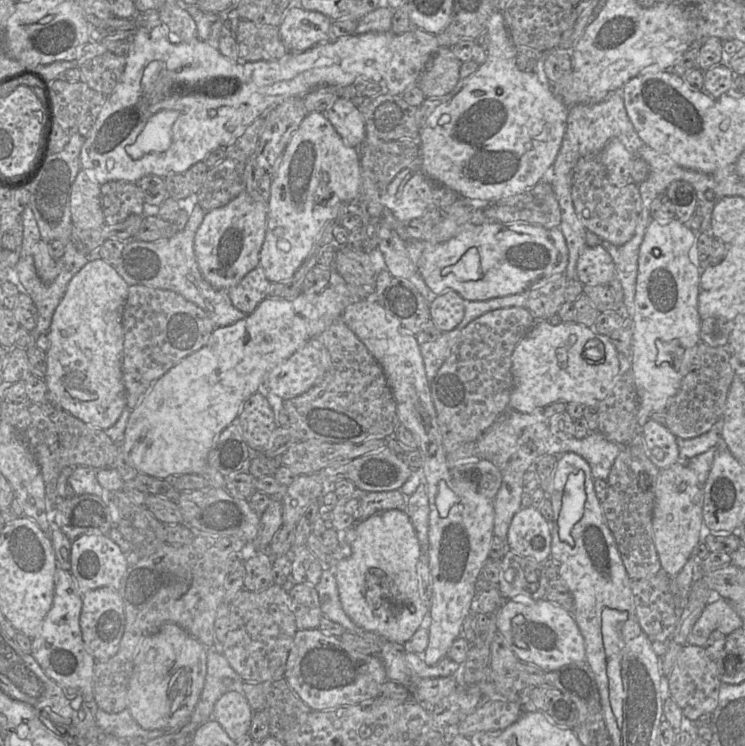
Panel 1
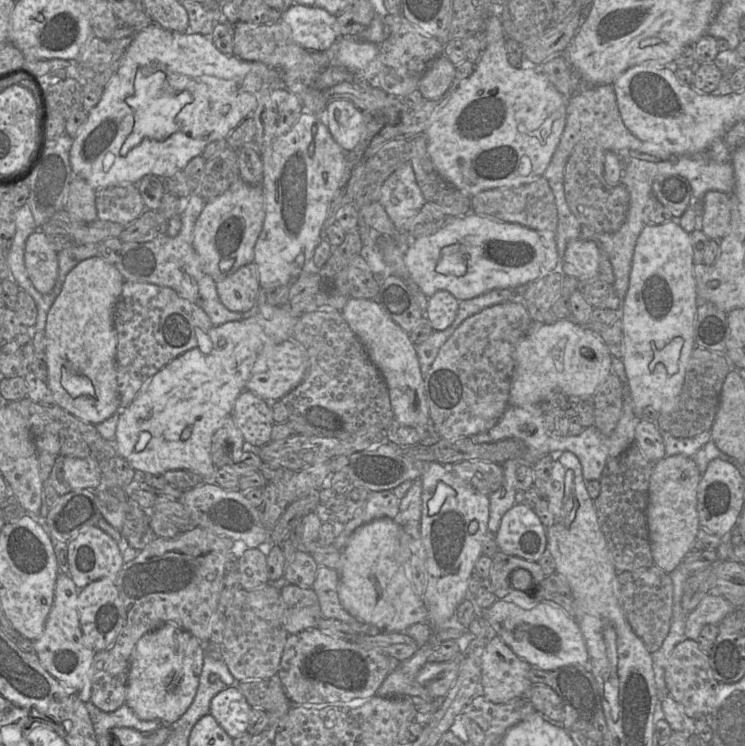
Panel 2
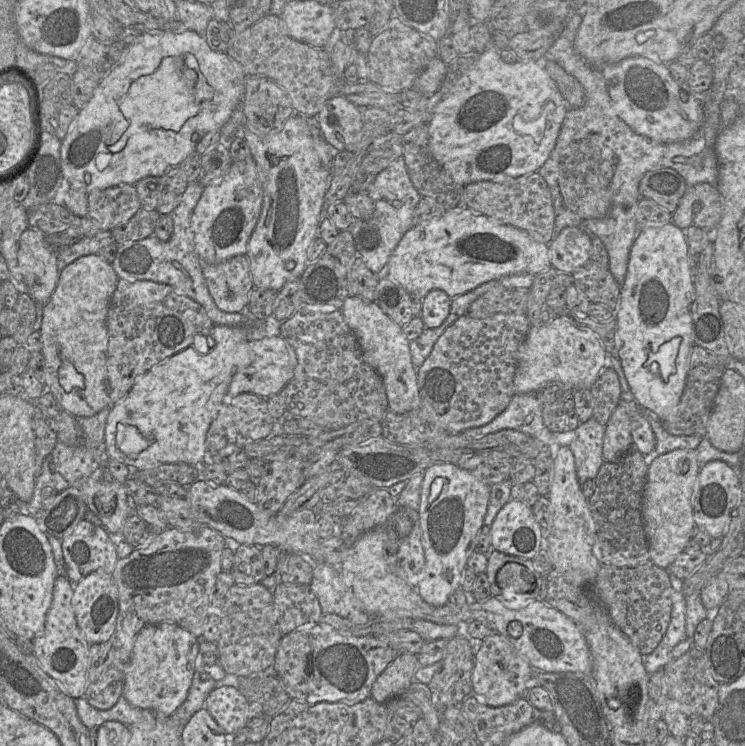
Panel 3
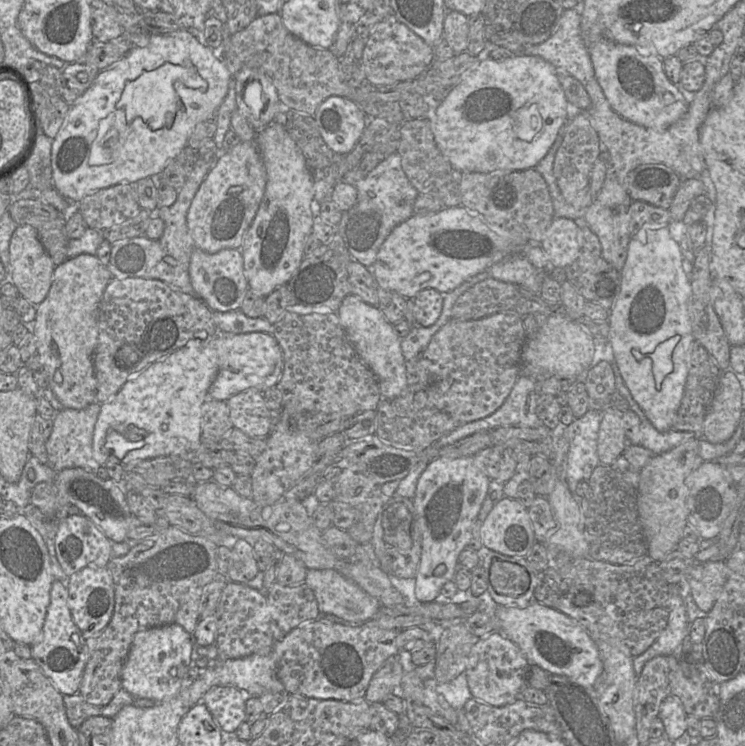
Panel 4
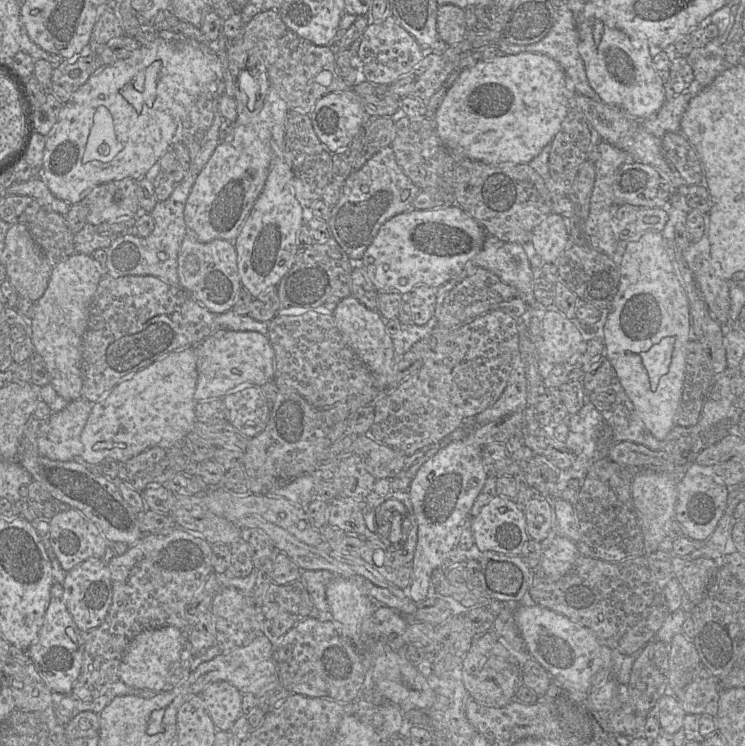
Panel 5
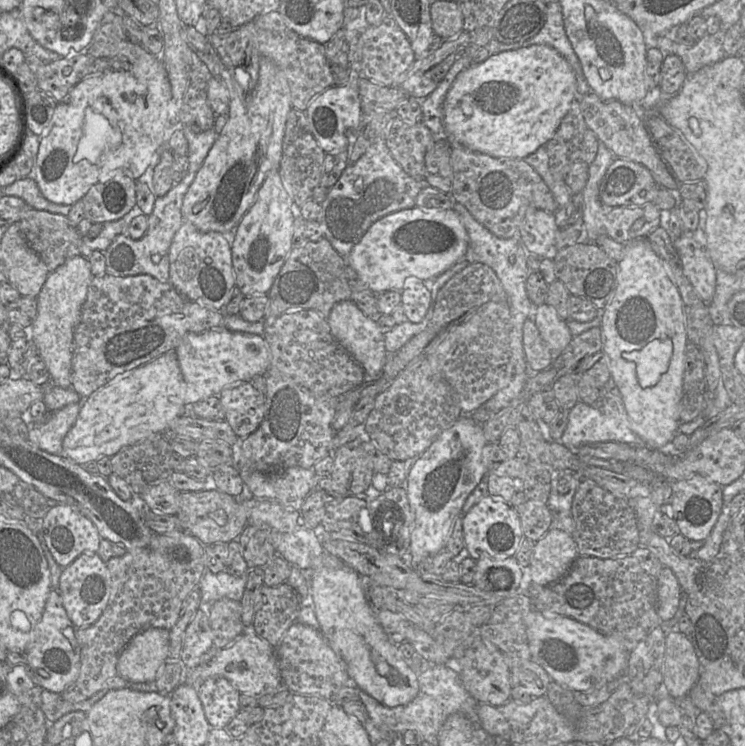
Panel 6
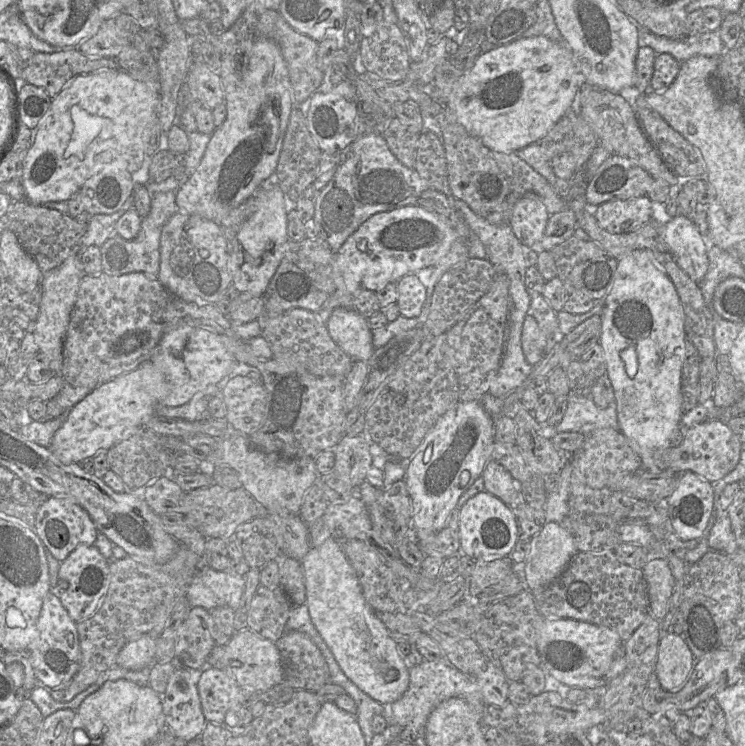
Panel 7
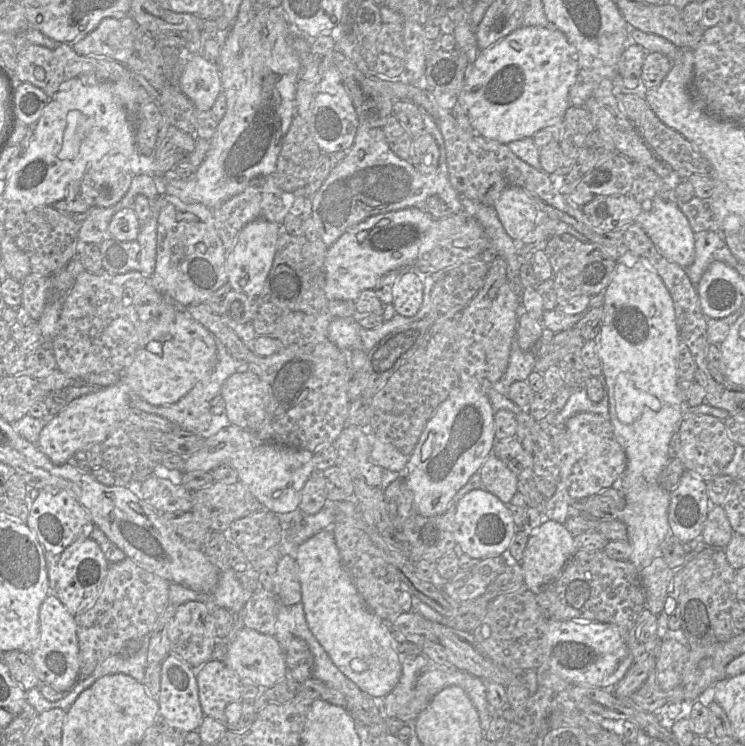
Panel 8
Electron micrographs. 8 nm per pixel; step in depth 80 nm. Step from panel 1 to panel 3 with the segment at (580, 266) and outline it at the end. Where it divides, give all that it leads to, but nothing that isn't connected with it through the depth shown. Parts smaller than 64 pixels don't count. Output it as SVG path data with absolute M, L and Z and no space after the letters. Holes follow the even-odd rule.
M582 227L563 228L548 244L552 267L571 274L591 260L591 237Z

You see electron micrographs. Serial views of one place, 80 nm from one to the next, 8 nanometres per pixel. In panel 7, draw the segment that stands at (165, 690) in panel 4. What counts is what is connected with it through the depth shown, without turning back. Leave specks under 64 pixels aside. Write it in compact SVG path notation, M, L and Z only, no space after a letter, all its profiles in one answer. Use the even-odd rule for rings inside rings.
M141 636L128 642L118 654L117 664L130 670L151 667L155 662L156 638Z

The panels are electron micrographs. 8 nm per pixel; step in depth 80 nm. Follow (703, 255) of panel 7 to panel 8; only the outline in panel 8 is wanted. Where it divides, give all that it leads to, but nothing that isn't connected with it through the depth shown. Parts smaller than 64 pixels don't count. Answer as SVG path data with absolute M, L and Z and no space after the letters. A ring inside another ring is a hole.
M659 195L643 200L642 212L635 223L647 233L659 251L670 261L682 268L688 268L695 259L695 233L687 217L680 210L676 202L667 201Z

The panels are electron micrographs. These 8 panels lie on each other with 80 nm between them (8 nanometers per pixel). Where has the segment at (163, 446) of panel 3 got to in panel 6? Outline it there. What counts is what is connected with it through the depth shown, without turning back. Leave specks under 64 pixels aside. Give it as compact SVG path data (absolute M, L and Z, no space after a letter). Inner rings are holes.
M174 351L116 376L107 385L83 399L77 420L63 440L61 456L83 465L96 462L101 457L112 457L123 447L133 445L151 435L165 433L170 430L174 420L185 416L185 393L186 383Z

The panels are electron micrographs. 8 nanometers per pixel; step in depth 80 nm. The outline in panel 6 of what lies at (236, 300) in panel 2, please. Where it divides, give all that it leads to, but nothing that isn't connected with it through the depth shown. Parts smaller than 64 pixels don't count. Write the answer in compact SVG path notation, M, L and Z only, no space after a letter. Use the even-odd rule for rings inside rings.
M184 221L169 248L169 283L188 299L222 312L236 286L230 234L202 232Z

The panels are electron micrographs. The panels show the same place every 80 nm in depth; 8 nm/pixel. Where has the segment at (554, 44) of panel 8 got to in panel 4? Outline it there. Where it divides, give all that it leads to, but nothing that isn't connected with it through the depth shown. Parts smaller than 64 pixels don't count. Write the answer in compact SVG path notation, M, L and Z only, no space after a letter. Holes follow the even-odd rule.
M482 52L477 57L478 62L463 73L429 115L437 147L458 173L534 168L570 117L571 106L559 82L557 68L534 55L514 54L503 60L494 60Z

